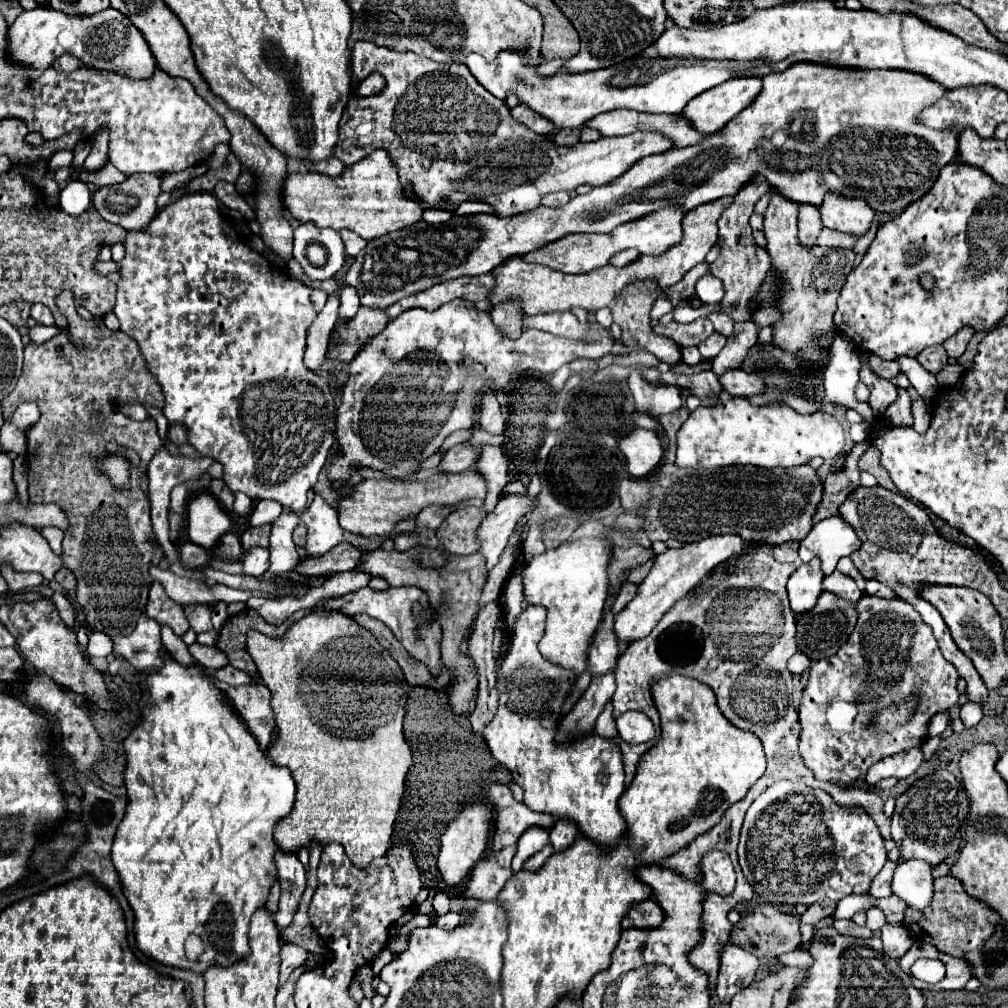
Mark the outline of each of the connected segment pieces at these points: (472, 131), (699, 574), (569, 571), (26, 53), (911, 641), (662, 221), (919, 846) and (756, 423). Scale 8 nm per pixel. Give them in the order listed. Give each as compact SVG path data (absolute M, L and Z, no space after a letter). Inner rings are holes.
M368 41L354 43L350 53L350 69L356 79L366 79L370 73L380 73L386 81L386 87L380 93L364 99L350 99L338 125L338 143L334 145L334 157L338 157L344 165L354 165L376 149L388 151L390 159L398 167L402 191L408 195L410 189L414 199L420 199L432 209L454 211L464 201L484 201L494 207L494 215L498 217L518 215L538 207L540 199L546 193L574 191L584 183L610 183L640 159L664 153L674 147L674 143L670 143L666 135L650 131L606 137L594 143L578 143L574 147L558 147L550 137L522 127L522 123L512 117L506 103L490 95L470 75L470 69L466 65L434 63L432 59L378 47Z
M712 535L710 539L702 539L698 543L688 543L682 549L668 549L666 553L658 555L654 561L652 571L648 577L640 583L636 597L614 617L614 633L622 641L634 641L646 637L656 623L662 619L662 615L682 597L690 593L696 583L700 583L704 577L708 577L716 567L732 559L734 555L740 555L744 549L744 541L738 535Z
M578 539L534 555L522 571L524 607L542 605L546 609L546 627L538 649L544 659L572 671L574 677L584 673L590 639L602 621L610 559L610 545L606 539Z
M38 5L32 11L24 11L8 31L8 55L10 59L14 59L14 63L26 63L26 67L46 69L56 57L64 53L82 59L94 69L116 71L134 79L150 79L156 67L156 61L142 33L130 23L126 15L112 7L96 15L72 17L62 11Z
M864 595L858 601L858 623L848 643L842 645L834 657L820 659L810 667L810 679L804 687L804 697L798 707L798 747L804 765L814 773L818 781L828 781L838 787L850 787L880 759L914 747L922 747L922 743L928 739L930 719L936 713L948 711L958 701L960 693L956 691L956 681L958 673L954 665L944 659L930 627L922 621L918 611L910 607L910 603ZM910 695L918 695L918 711L914 711L912 719L886 735L878 735L878 731L870 727L870 715L874 715L874 711L880 711L882 707L898 707L898 703L902 703L902 699L908 699Z
M666 207L656 213L650 213L634 223L622 223L610 233L604 235L566 235L566 239L558 239L554 243L548 243L546 247L524 255L522 259L528 263L552 263L552 269L562 271L562 273L588 273L600 267L610 265L610 259L624 251L624 249L638 249L642 255L652 255L658 257L666 253L670 247L678 245L682 241L682 217L684 213L678 207Z
M934 771L932 775L916 781L904 795L896 799L896 809L892 815L892 841L900 849L900 859L922 859L930 863L932 867L940 863L952 865L958 857L958 851L962 847L962 825L968 815L968 797L960 781L948 773L948 771Z
M734 397L726 405L698 407L678 431L676 467L684 469L716 469L728 465L756 467L794 467L814 457L836 459L844 449L842 425L824 411L798 415L784 403L768 403L764 407L750 405L744 397Z

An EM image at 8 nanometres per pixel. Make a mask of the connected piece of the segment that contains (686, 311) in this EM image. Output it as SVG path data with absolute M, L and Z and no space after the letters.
M678 303L676 309L672 311L672 319L678 321L678 323L692 323L700 317L708 317L710 313L716 313L720 311L722 305L690 305L690 303Z

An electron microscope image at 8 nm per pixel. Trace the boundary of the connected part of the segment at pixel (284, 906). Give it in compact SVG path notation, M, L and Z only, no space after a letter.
M278 849L276 853L276 867L278 867L280 889L282 889L276 923L280 929L284 929L292 923L292 917L306 889L306 871L294 853L284 853L282 849Z

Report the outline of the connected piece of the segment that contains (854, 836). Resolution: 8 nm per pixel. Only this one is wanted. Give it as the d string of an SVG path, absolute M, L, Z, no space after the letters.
M778 781L772 783L746 811L740 829L738 861L746 881L766 901L812 905L824 897L840 901L848 895L868 893L870 881L886 863L886 847L876 823L862 811L862 807L840 807L822 789L808 787L806 783Z

